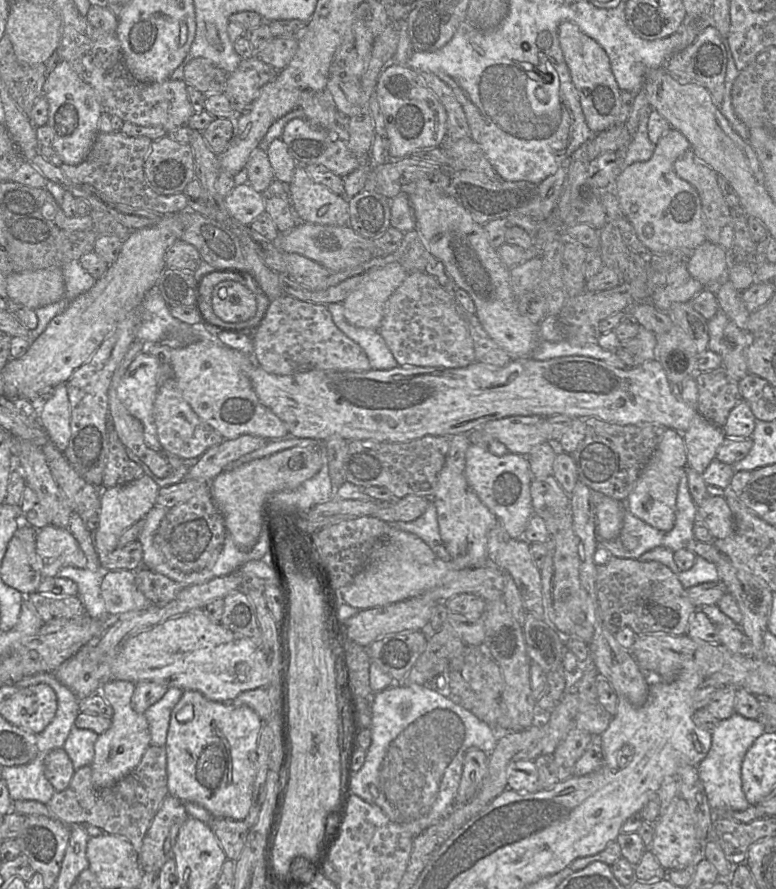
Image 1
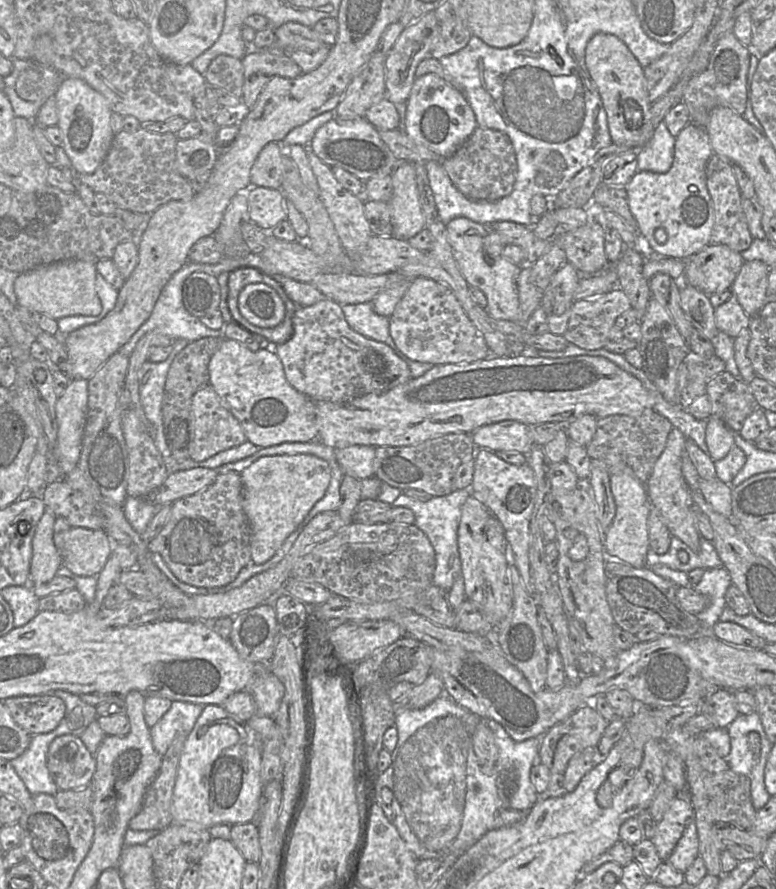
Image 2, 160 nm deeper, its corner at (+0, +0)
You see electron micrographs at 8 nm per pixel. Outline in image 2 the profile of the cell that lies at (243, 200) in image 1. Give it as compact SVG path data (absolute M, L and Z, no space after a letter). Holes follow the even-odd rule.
M256 186L248 193L247 200L251 221L263 230L287 220L286 197L280 189Z

